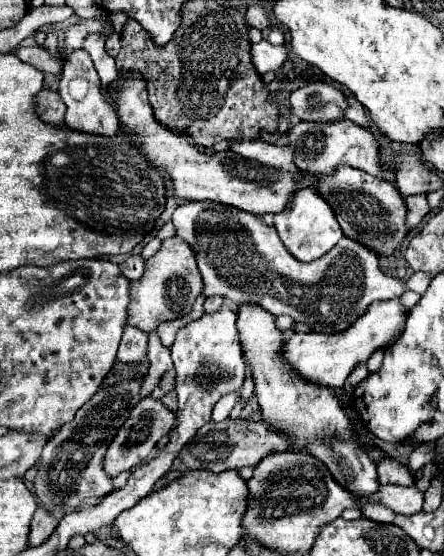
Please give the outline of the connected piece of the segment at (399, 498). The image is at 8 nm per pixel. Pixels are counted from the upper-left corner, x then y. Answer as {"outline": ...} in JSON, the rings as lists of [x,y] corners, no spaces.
{"outline":[[[385,485],[379,493],[369,497],[371,501],[381,501],[389,509],[401,515],[413,515],[423,505],[423,493],[411,485],[411,487],[399,487],[399,485]]]}

